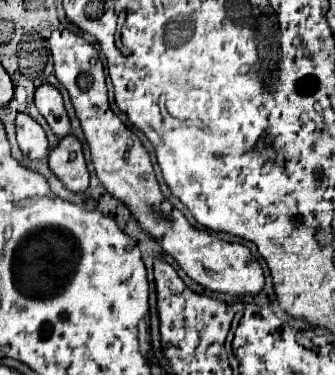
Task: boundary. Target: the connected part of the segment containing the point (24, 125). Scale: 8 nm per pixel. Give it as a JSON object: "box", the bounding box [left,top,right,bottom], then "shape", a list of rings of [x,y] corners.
{"box":[16,113,48,159],"shape":[[[18,113],[16,135],[18,135],[18,145],[26,157],[42,159],[48,155],[46,133],[28,113]]]}

